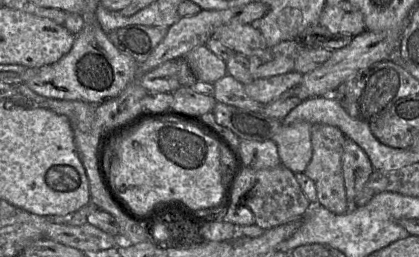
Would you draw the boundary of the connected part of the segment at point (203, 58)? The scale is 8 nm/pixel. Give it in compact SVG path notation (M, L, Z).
M205 45L194 48L184 58L198 81L213 84L227 74L226 62L212 53Z

